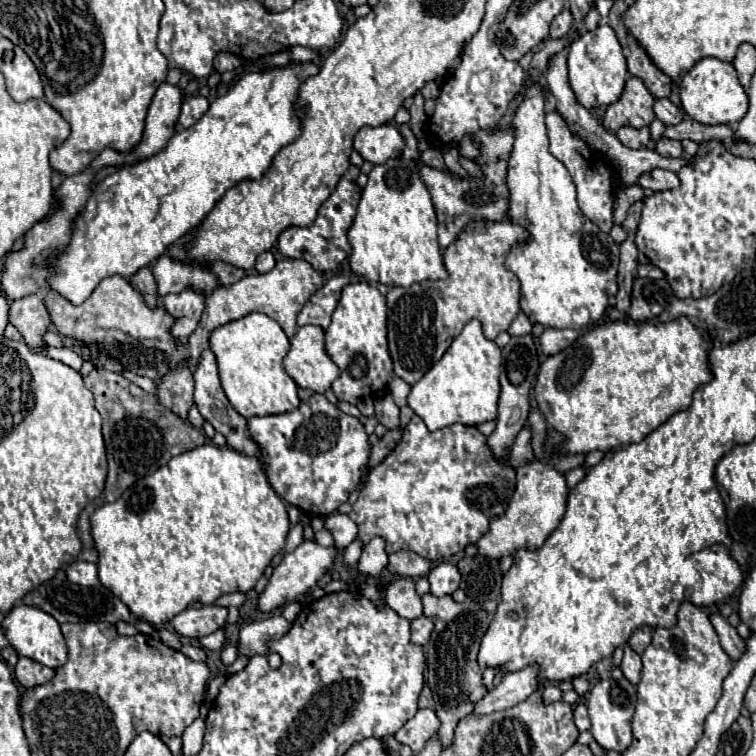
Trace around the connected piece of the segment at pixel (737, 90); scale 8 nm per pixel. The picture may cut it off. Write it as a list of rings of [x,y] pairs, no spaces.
[[[718,58],[700,60],[680,82],[680,102],[684,112],[700,124],[732,124],[740,122],[748,110],[748,96],[738,82],[738,74],[732,64]]]

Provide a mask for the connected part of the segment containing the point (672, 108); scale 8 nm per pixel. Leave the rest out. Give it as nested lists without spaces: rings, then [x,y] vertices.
[[[658,98],[654,102],[654,112],[656,112],[656,118],[660,118],[666,126],[680,124],[684,120],[682,110],[674,102],[670,102],[668,98]]]

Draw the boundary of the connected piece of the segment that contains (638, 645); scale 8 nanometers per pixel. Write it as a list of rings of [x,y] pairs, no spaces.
[[[644,626],[644,630],[638,628],[638,630],[630,636],[628,644],[630,644],[630,648],[634,648],[634,652],[642,654],[642,652],[646,650],[646,646],[650,644],[650,640],[652,640],[652,632],[648,630],[648,626]]]

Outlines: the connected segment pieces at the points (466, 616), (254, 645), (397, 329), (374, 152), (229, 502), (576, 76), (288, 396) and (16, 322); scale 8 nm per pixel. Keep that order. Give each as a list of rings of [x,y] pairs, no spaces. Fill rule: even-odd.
[[[424,594],[424,614],[434,622],[430,648],[426,648],[426,662],[428,662],[428,686],[436,700],[436,716],[440,718],[440,742],[442,748],[450,746],[454,740],[454,728],[458,720],[468,716],[474,708],[474,704],[486,694],[486,688],[482,686],[482,670],[476,662],[478,648],[482,642],[482,636],[488,630],[488,612],[472,600],[456,602],[452,596],[432,596]]]
[[[274,614],[270,618],[256,620],[256,622],[242,626],[240,628],[240,640],[238,640],[240,654],[244,654],[248,658],[254,654],[266,654],[268,644],[272,640],[282,638],[290,630],[290,624],[292,622],[284,620],[280,614]]]
[[[474,220],[444,252],[444,266],[448,270],[446,280],[424,280],[408,288],[392,286],[386,292],[388,346],[396,376],[408,384],[418,382],[444,356],[452,340],[472,318],[482,322],[482,330],[488,340],[494,340],[502,330],[508,330],[520,312],[520,284],[516,276],[504,268],[504,260],[512,244],[526,240],[526,236],[528,232],[524,228],[506,220]]]
[[[394,124],[362,128],[354,136],[354,150],[372,164],[386,164],[390,158],[398,158],[402,148],[404,140]]]
[[[204,444],[204,446],[198,446],[190,452],[174,456],[166,466],[158,468],[154,474],[150,474],[150,476],[138,480],[134,486],[130,486],[116,502],[100,506],[90,516],[90,528],[92,528],[90,532],[94,538],[94,546],[98,552],[98,578],[100,578],[100,582],[106,588],[110,588],[110,592],[114,592],[114,596],[118,596],[130,608],[130,612],[134,616],[144,618],[154,626],[160,626],[160,624],[170,622],[174,616],[184,612],[188,606],[214,604],[216,598],[220,598],[222,594],[228,594],[228,592],[250,592],[256,586],[258,578],[264,574],[266,566],[272,562],[272,558],[284,550],[286,536],[290,530],[290,520],[288,520],[286,504],[272,490],[262,466],[260,466],[260,460],[256,456],[244,456],[228,446],[218,448],[214,444]]]
[[[598,26],[596,30],[586,32],[584,36],[572,42],[568,50],[568,76],[576,100],[586,110],[606,108],[618,102],[618,98],[624,92],[624,84],[628,80],[628,70],[626,70],[626,58],[622,54],[622,48],[610,26]]]
[[[254,312],[228,322],[212,332],[210,348],[218,360],[222,388],[240,416],[274,416],[298,408],[298,386],[282,366],[282,358],[286,356],[290,342],[276,320]]]
[[[30,294],[12,302],[10,324],[18,328],[18,332],[24,336],[24,342],[30,346],[30,350],[44,354],[46,350],[44,334],[50,330],[52,320],[44,300],[38,294]]]

